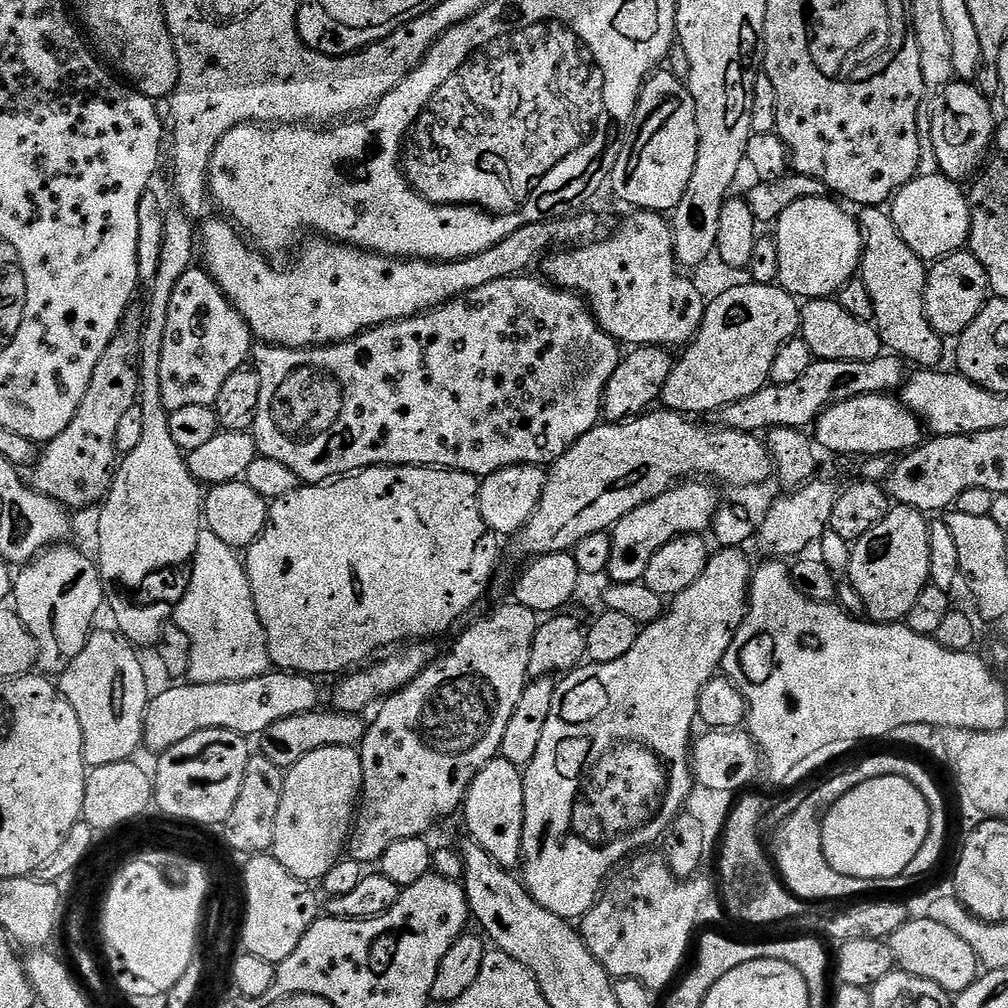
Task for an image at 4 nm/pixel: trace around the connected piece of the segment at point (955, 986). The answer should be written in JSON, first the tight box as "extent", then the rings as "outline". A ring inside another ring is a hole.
{"extent":[890,918,982,994],"outline":[[[909,918],[898,930],[894,930],[890,937],[890,947],[895,967],[899,971],[926,978],[942,986],[942,990],[950,994],[966,991],[982,972],[980,961],[964,939],[958,938],[958,934],[954,934],[946,926],[941,926],[939,922],[930,922],[926,918]]]}

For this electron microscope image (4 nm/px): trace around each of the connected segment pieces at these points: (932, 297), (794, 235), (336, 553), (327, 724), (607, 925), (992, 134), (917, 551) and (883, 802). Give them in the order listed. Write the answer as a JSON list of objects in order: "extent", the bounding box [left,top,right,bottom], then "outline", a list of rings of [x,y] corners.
[{"extent":[924,251,990,338],"outline":[[[971,251],[955,252],[944,260],[937,260],[931,265],[928,273],[928,285],[924,291],[926,318],[930,326],[941,338],[959,338],[978,318],[984,305],[990,299],[990,289],[986,270],[982,270],[982,262],[974,258]]]},{"extent":[774,196,864,301],"outline":[[[823,196],[802,198],[802,202],[794,202],[794,206],[782,210],[774,222],[780,271],[778,283],[801,301],[835,297],[860,271],[864,233],[857,217],[843,212],[839,206],[835,199]]]},{"extent":[246,466,500,678],"outline":[[[385,466],[383,468],[365,468],[363,472],[357,472],[350,476],[342,476],[331,482],[323,484],[310,484],[290,490],[290,494],[282,494],[282,498],[271,501],[268,509],[268,524],[264,532],[256,539],[246,550],[246,567],[248,569],[248,581],[250,590],[254,594],[254,606],[258,610],[258,618],[266,630],[266,642],[268,643],[268,653],[272,659],[272,664],[281,672],[295,672],[313,678],[320,676],[332,676],[335,672],[339,674],[347,673],[355,669],[363,662],[367,656],[375,657],[379,648],[391,649],[393,646],[403,645],[405,642],[424,642],[429,638],[427,636],[440,636],[447,630],[451,624],[456,624],[480,599],[484,596],[484,591],[488,588],[488,583],[492,580],[492,575],[496,572],[496,563],[500,560],[500,544],[495,532],[491,532],[486,526],[486,522],[480,513],[480,480],[468,472],[457,472],[446,468],[433,468],[431,466]]]},{"extent":[259,710,366,769],"outline":[[[317,710],[306,714],[294,714],[294,718],[282,718],[282,722],[274,722],[259,737],[259,751],[274,766],[282,769],[293,768],[306,754],[314,754],[314,750],[322,750],[326,746],[342,746],[343,748],[356,748],[364,739],[366,720],[363,715],[355,712],[337,712],[335,710]]]},{"extent":[579,850,714,990],"outline":[[[652,850],[633,855],[627,863],[615,869],[614,875],[605,883],[595,906],[579,921],[581,940],[609,976],[616,980],[637,980],[650,990],[664,987],[667,989],[681,971],[680,963],[688,952],[688,943],[692,940],[700,907],[707,902],[708,895],[711,892],[713,895],[714,892],[713,881],[711,884],[708,880],[700,879],[674,875],[667,859],[663,855],[655,856]]]},{"extent":[932,82,998,182],"outline":[[[953,82],[945,86],[939,99],[932,105],[932,141],[934,142],[934,154],[938,154],[939,175],[947,180],[957,182],[971,181],[985,167],[990,153],[994,148],[996,138],[996,125],[998,116],[992,113],[993,101],[983,96],[980,89],[972,82]]]},{"extent":[846,506,930,624],"outline":[[[907,506],[889,507],[886,518],[870,530],[861,540],[851,545],[852,557],[848,563],[846,580],[853,584],[854,590],[864,603],[864,611],[869,621],[877,624],[894,624],[903,621],[910,614],[914,602],[918,602],[918,594],[930,584],[930,520],[923,512]]]},{"extent":[820,776,930,880],"outline":[[[901,776],[870,778],[870,782],[862,782],[862,786],[854,786],[854,790],[850,790],[850,794],[841,796],[840,801],[824,815],[824,823],[820,825],[820,841],[822,842],[822,850],[826,854],[826,862],[834,870],[838,870],[841,877],[849,876],[855,880],[889,880],[895,876],[904,876],[906,866],[910,866],[910,862],[914,862],[914,854],[918,854],[918,850],[922,850],[922,842],[926,842],[929,834],[930,806],[926,806],[926,798],[922,798],[922,790],[918,790],[918,786],[914,786],[914,782]]]}]

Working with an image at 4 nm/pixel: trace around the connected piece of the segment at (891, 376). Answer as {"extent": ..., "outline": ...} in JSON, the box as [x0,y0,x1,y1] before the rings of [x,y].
{"extent":[719,354,905,434],"outline":[[[882,354],[866,362],[842,362],[841,360],[813,359],[810,370],[789,384],[768,383],[758,394],[742,398],[730,406],[721,408],[719,423],[725,428],[753,434],[767,433],[770,428],[799,428],[808,430],[816,423],[820,413],[838,402],[846,402],[859,396],[892,394],[904,387],[905,361],[895,354]]]}

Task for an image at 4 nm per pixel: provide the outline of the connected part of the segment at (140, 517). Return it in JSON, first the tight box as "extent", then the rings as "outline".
{"extent":[96,210,202,645],"outline":[[[183,210],[165,211],[165,230],[162,231],[162,254],[158,261],[156,280],[150,285],[148,316],[143,317],[144,329],[140,339],[140,395],[138,406],[142,410],[142,442],[134,446],[119,461],[112,478],[112,487],[99,509],[100,521],[96,524],[96,536],[100,539],[98,567],[100,580],[104,584],[106,608],[116,619],[119,635],[129,644],[155,645],[166,625],[173,619],[177,604],[188,588],[189,569],[192,555],[196,553],[198,538],[202,531],[202,485],[194,479],[188,469],[185,453],[170,434],[170,413],[162,402],[162,378],[158,378],[158,366],[162,366],[162,341],[166,338],[166,314],[170,314],[170,294],[188,268],[193,267],[192,251],[198,248],[198,232],[193,221]]]}

